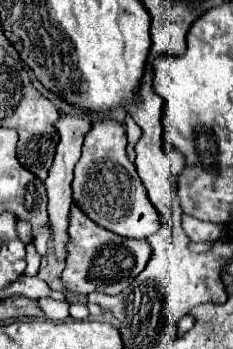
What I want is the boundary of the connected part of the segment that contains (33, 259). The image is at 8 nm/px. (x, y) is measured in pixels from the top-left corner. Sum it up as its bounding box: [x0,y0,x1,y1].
[25,243,41,275]

